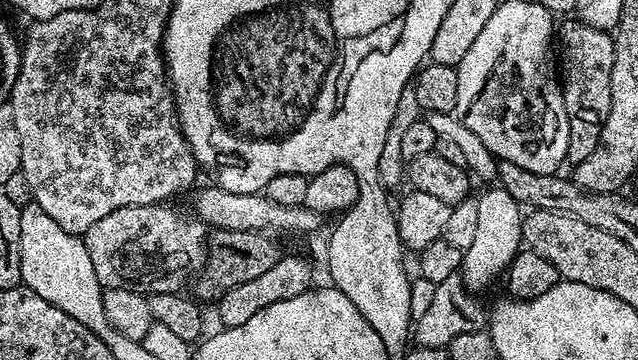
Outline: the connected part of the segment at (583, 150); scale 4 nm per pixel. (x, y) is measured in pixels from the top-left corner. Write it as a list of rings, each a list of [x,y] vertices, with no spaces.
[[[580,20],[567,22],[558,27],[557,34],[563,37],[563,66],[561,62],[561,85],[565,112],[571,118],[566,161],[572,167],[581,165],[593,156],[599,147],[603,120],[609,116],[611,107],[611,69],[615,59],[615,40],[606,30],[599,30]]]

